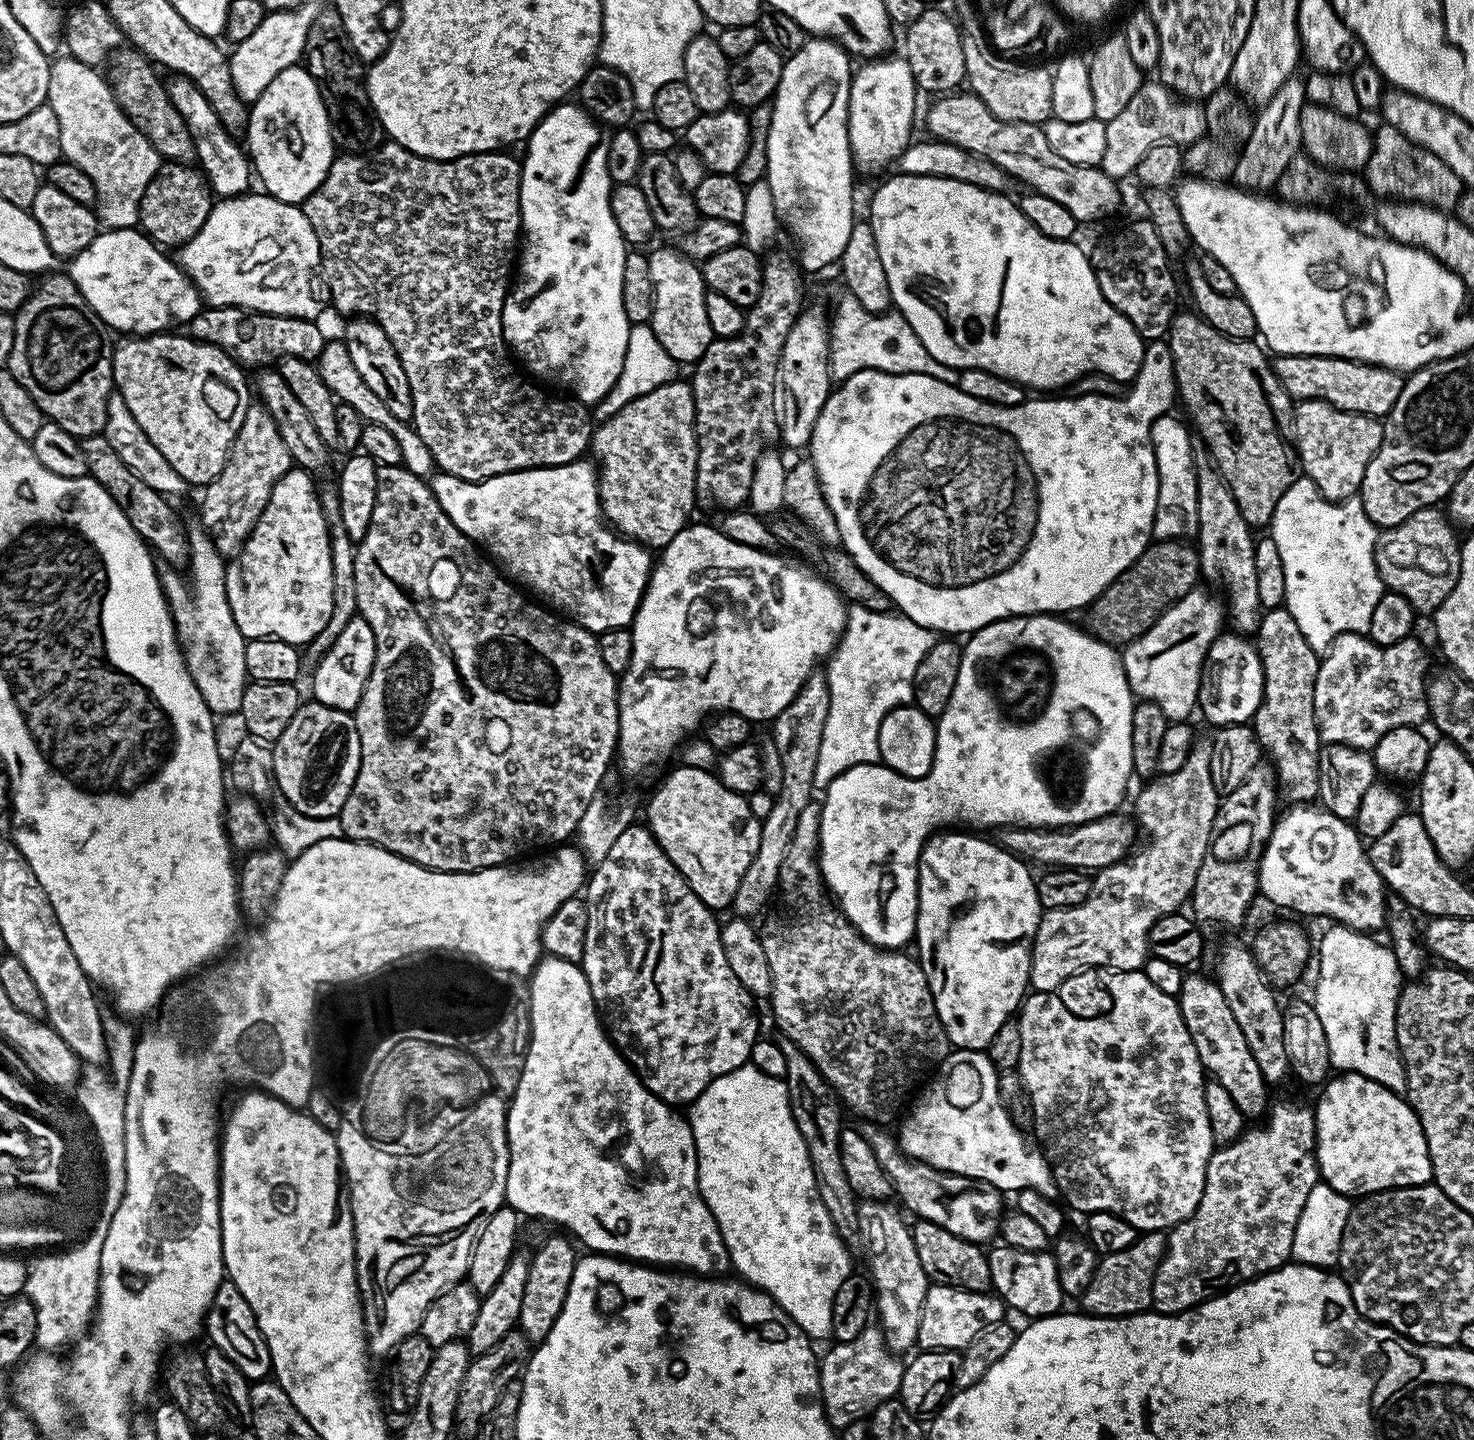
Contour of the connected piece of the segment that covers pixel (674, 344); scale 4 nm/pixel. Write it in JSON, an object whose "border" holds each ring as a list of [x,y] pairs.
{"border":[[[656,248],[647,253],[650,262],[650,279],[654,281],[654,314],[650,321],[654,334],[662,346],[666,346],[666,354],[674,358],[677,365],[695,365],[697,360],[706,354],[714,339],[710,330],[710,322],[706,319],[706,285],[701,265],[684,255],[683,251],[672,248]]]}

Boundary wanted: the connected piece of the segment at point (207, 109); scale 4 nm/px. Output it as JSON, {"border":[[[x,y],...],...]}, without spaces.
{"border":[[[176,78],[173,84],[167,85],[168,97],[174,106],[178,106],[178,114],[186,118],[186,126],[189,127],[190,137],[193,138],[196,147],[196,160],[202,169],[204,177],[208,180],[213,193],[217,197],[243,196],[249,191],[254,180],[254,169],[249,161],[247,151],[236,145],[237,137],[222,126],[214,106],[206,102],[206,94],[198,90],[198,86],[192,80]]]}

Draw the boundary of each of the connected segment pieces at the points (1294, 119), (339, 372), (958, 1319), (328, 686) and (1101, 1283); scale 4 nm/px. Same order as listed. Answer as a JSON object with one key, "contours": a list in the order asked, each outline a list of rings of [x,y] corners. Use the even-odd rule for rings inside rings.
{"contours":[[[[1295,76],[1284,82],[1274,98],[1261,107],[1253,121],[1253,133],[1242,144],[1236,159],[1234,180],[1239,187],[1245,190],[1275,189],[1278,178],[1282,178],[1282,170],[1290,166],[1290,158],[1294,158],[1301,151],[1301,114],[1306,103],[1304,80]]],[[[329,339],[325,343],[318,361],[318,367],[322,382],[326,382],[326,386],[331,390],[337,401],[354,406],[363,421],[378,426],[386,426],[386,430],[390,430],[390,434],[394,434],[394,438],[398,438],[398,446],[402,446],[400,464],[408,468],[410,474],[428,478],[437,471],[436,462],[430,454],[430,450],[426,447],[426,442],[422,442],[422,438],[418,438],[418,434],[411,423],[402,418],[394,418],[394,414],[390,414],[390,410],[386,410],[382,398],[378,398],[378,394],[374,394],[374,390],[370,390],[370,386],[366,386],[366,382],[362,382],[362,374],[358,374],[358,369],[350,358],[350,350],[346,350],[343,339]]],[[[929,1283],[922,1306],[922,1318],[918,1322],[917,1345],[925,1352],[954,1350],[959,1352],[970,1346],[982,1330],[1001,1323],[1005,1319],[1006,1305],[991,1291],[971,1292],[945,1284]]],[[[360,615],[346,622],[342,634],[334,638],[330,650],[326,650],[324,657],[311,669],[315,703],[325,704],[334,710],[355,713],[372,673],[375,653],[374,630],[370,630],[370,622],[366,622],[366,618]]],[[[1145,1232],[1126,1250],[1099,1257],[1094,1278],[1082,1297],[1083,1311],[1089,1316],[1135,1316],[1152,1308],[1152,1283],[1166,1251],[1164,1232]]]]}

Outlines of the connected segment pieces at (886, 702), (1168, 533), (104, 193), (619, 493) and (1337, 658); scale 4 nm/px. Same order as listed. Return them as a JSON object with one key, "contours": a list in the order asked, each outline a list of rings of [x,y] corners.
{"contours":[[[[856,604],[848,608],[844,634],[826,664],[830,714],[826,714],[826,726],[822,730],[818,766],[814,766],[817,789],[828,788],[838,774],[854,766],[881,763],[879,726],[896,707],[913,703],[914,674],[933,643],[932,629],[918,626],[909,616],[892,610],[875,613]]],[[[1176,414],[1159,416],[1152,423],[1152,445],[1158,466],[1158,510],[1154,516],[1153,537],[1161,540],[1183,540],[1195,537],[1200,531],[1198,522],[1198,482],[1196,467],[1192,457],[1193,433],[1189,425],[1176,417]]],[[[67,54],[51,61],[50,86],[46,101],[58,117],[60,127],[60,155],[63,159],[74,162],[78,170],[83,170],[94,181],[96,191],[96,219],[105,229],[136,228],[140,222],[140,203],[142,194],[146,194],[146,186],[160,169],[162,157],[146,137],[140,133],[124,113],[116,95],[112,93],[111,83],[103,75],[100,76],[91,64],[83,64]]],[[[677,378],[669,384],[658,386],[658,390],[650,390],[650,394],[642,394],[642,398],[634,398],[618,414],[614,414],[608,420],[597,423],[592,434],[590,445],[591,455],[598,465],[598,479],[600,481],[600,511],[604,513],[605,521],[619,535],[635,540],[637,544],[643,544],[649,550],[663,550],[674,538],[674,534],[681,532],[689,523],[688,515],[692,512],[692,507],[697,507],[696,498],[696,403],[690,394],[690,384],[687,379]]],[[[1358,632],[1342,634],[1323,653],[1318,678],[1314,682],[1314,718],[1321,741],[1324,744],[1346,744],[1372,750],[1390,730],[1423,725],[1423,720],[1429,715],[1426,703],[1427,676],[1428,656],[1416,638],[1381,646]]]]}

